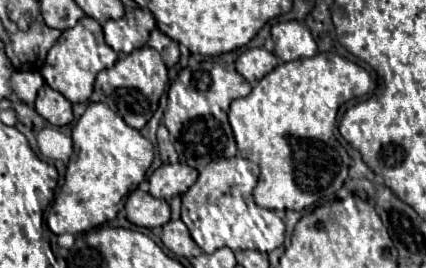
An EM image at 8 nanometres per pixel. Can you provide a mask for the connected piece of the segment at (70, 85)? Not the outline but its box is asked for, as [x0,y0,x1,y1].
[41,16,117,102]

